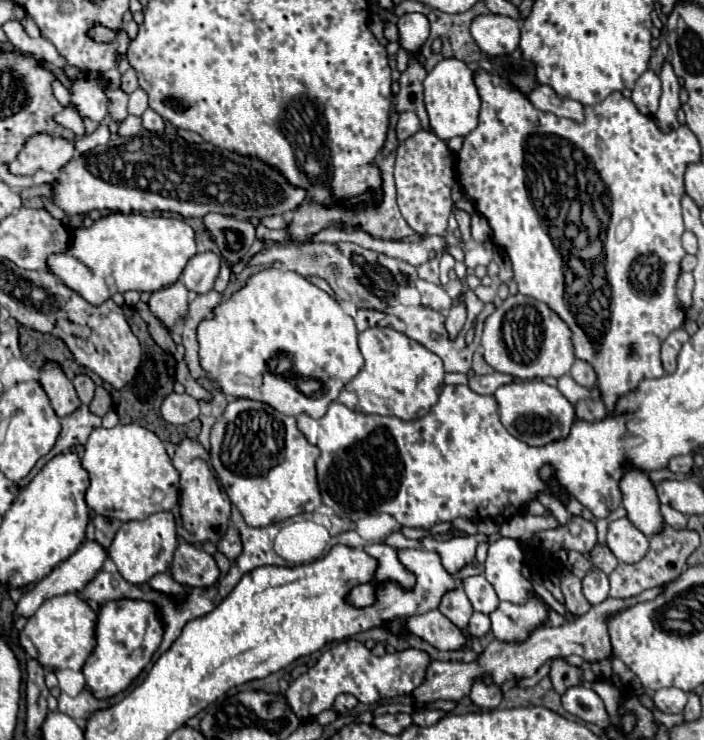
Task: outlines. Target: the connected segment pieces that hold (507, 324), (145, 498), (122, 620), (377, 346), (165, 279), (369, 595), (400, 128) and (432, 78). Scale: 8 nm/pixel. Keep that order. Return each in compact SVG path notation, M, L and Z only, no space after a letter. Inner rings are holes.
M516 294L508 296L488 318L484 324L482 334L482 348L484 348L484 360L502 374L510 374L520 380L534 380L534 378L560 378L570 372L570 366L574 362L574 348L570 342L570 328L544 304L534 298Z
M118 424L110 430L96 428L84 446L82 468L90 474L86 504L94 514L122 522L144 520L150 514L172 510L178 502L178 472L164 444L154 432L138 424Z
M142 600L106 602L98 610L96 620L96 652L100 652L102 656L90 656L82 668L86 676L86 688L90 688L96 698L104 700L126 690L152 660L152 654L162 642L162 632L162 620L152 604Z
M374 326L358 334L358 346L366 364L342 390L338 398L342 404L356 412L396 416L406 422L418 420L430 412L444 386L444 368L436 354L388 326Z
M116 212L96 220L90 228L74 230L70 248L50 256L48 264L66 286L98 306L114 292L156 292L172 286L196 254L196 232L186 220Z
M362 584L362 586L356 586L350 594L348 594L348 602L356 608L362 608L362 606L370 606L374 602L374 590L370 584Z
M402 112L400 114L400 120L398 120L398 126L396 126L396 134L398 134L398 140L404 142L406 138L410 138L412 134L416 134L420 130L420 118L416 118L416 114L412 112Z
M446 58L438 62L424 78L424 102L426 102L426 112L430 118L430 128L432 132L448 142L454 136L466 136L478 126L478 112L480 112L480 96L474 86L472 70L456 60L456 58Z

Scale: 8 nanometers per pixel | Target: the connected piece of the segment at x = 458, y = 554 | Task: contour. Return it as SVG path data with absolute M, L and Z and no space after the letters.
M482 534L476 536L460 536L452 538L446 542L436 542L434 538L422 538L422 548L424 550L436 550L442 556L442 564L448 572L456 572L460 566L466 562L474 560L476 546L482 542Z

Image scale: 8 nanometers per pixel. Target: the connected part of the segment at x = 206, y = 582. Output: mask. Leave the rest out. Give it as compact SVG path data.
M182 542L176 548L170 574L182 586L192 586L192 588L194 586L208 588L218 584L220 580L220 570L216 566L216 560L202 548L186 542Z

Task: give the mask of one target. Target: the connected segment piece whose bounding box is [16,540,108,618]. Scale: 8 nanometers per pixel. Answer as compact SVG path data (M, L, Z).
M84 540L84 544L78 548L76 554L72 554L68 560L64 560L58 568L54 568L44 580L36 582L34 588L20 598L20 602L16 604L16 616L30 618L40 608L42 602L50 600L54 596L62 596L62 594L72 594L72 592L84 590L84 586L96 576L96 572L102 570L102 564L104 564L106 558L108 558L108 552L106 552L104 546L100 546L96 540Z

